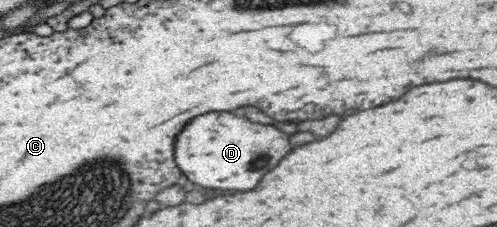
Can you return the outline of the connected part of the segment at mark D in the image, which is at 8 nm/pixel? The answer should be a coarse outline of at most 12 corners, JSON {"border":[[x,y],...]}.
{"border":[[232,113],[190,119],[182,175],[250,191],[290,151],[288,133]]}

